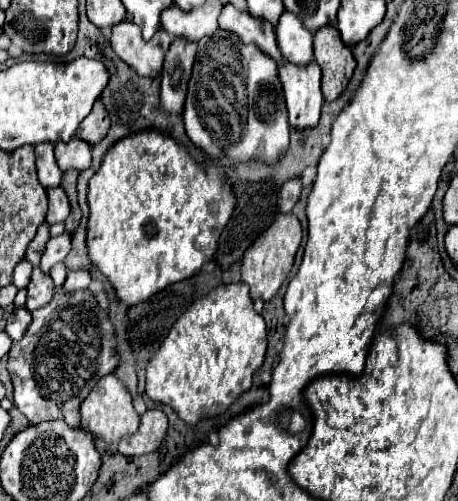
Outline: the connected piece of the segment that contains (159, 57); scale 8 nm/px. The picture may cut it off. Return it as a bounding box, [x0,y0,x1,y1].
[111,23,171,77]

